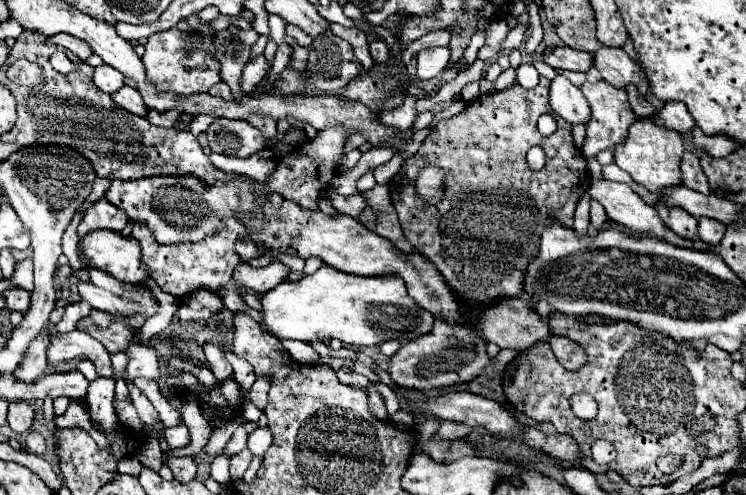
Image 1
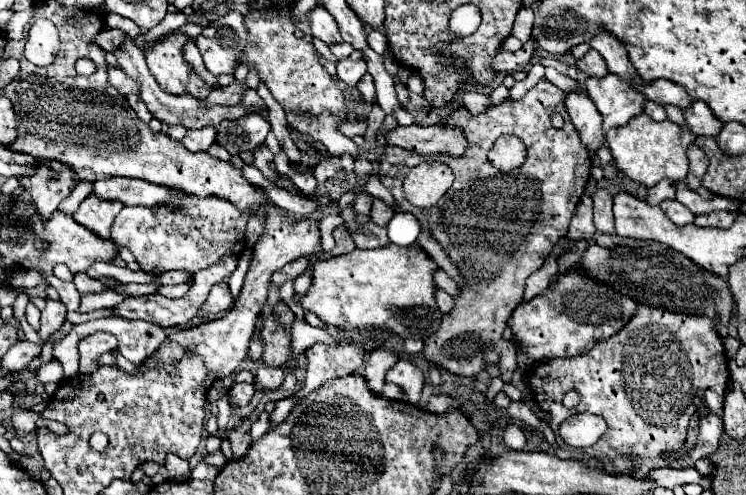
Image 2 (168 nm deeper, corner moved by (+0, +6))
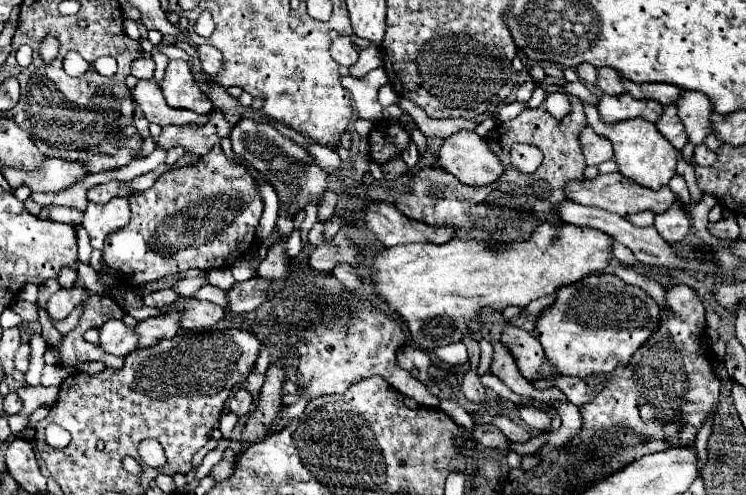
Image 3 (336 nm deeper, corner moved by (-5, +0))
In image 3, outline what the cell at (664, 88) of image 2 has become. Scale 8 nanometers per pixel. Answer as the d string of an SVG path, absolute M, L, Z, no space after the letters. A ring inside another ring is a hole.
M682 91L682 95L676 101L676 107L680 121L686 127L688 139L694 145L700 145L704 137L710 133L712 107L708 107L708 97L696 91Z

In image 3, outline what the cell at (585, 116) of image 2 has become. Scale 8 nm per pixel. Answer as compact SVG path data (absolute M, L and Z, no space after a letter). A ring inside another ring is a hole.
M590 125L580 133L580 147L588 165L600 165L612 159L612 143L610 139L598 135Z

